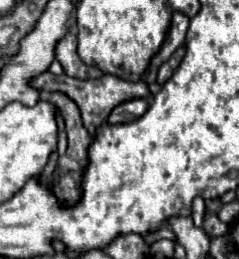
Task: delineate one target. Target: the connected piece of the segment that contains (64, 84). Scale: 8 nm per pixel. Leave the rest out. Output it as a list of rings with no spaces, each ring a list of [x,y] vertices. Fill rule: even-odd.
[[[42,72],[38,76],[34,76],[30,80],[30,86],[36,88],[36,90],[58,90],[62,94],[66,94],[70,100],[76,102],[76,106],[80,108],[80,114],[82,114],[82,120],[84,120],[84,128],[92,134],[102,122],[106,122],[108,118],[108,112],[112,112],[112,108],[124,100],[130,100],[130,98],[136,98],[136,96],[144,96],[148,98],[150,92],[148,92],[148,84],[144,80],[138,80],[138,82],[128,82],[128,80],[120,80],[118,76],[112,76],[112,74],[104,74],[100,78],[94,78],[94,80],[80,80],[80,78],[72,78],[68,74],[52,74],[52,72]]]

